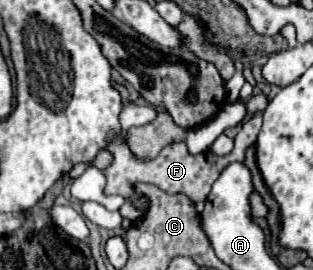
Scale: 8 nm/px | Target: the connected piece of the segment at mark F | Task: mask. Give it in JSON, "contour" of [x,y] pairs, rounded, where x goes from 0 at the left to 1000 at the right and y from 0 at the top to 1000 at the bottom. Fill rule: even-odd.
{"contour":[[[815,422],[808,437],[796,437],[789,452],[776,452],[776,467],[770,467],[770,481],[764,481],[764,496],[757,496],[757,511],[751,511],[751,548],[744,548],[744,563],[725,570],[725,578],[712,578],[712,585],[681,578],[674,563],[636,570],[636,578],[610,578],[610,570],[597,563],[591,526],[565,526],[565,533],[534,541],[502,585],[489,585],[489,593],[476,593],[476,600],[444,600],[444,593],[419,570],[412,541],[399,533],[399,519],[380,511],[380,519],[367,519],[367,526],[342,548],[342,556],[361,570],[367,593],[361,593],[361,607],[335,630],[335,652],[342,652],[335,719],[342,719],[342,726],[380,719],[380,726],[399,733],[399,756],[380,770],[380,793],[387,793],[393,807],[419,815],[419,822],[425,822],[425,793],[406,793],[406,741],[412,741],[419,704],[425,704],[425,689],[431,689],[438,674],[495,681],[495,689],[508,689],[514,704],[527,704],[534,719],[578,711],[578,719],[604,726],[610,741],[649,748],[649,741],[661,741],[661,719],[668,719],[668,704],[674,704],[674,689],[681,689],[681,659],[693,659],[700,637],[706,637],[732,600],[757,600],[757,593],[770,600],[770,593],[776,593],[783,548],[802,541],[802,533],[815,533],[821,496],[827,496],[827,474],[834,474],[834,422]]]}

